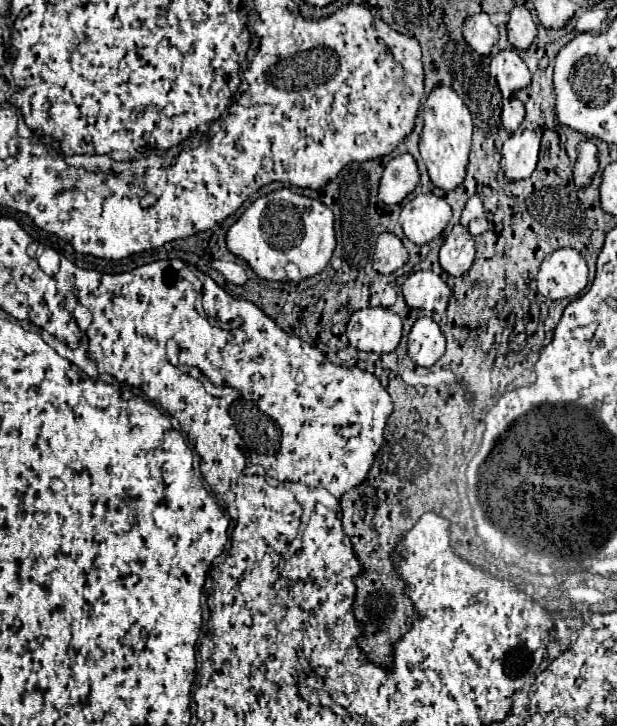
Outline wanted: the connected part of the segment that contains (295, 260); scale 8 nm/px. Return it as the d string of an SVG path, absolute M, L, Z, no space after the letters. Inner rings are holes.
M281 188L257 198L227 230L225 244L233 256L243 258L263 280L289 282L285 274L287 264L295 264L301 272L301 280L305 280L319 274L331 260L335 248L333 212L319 200Z

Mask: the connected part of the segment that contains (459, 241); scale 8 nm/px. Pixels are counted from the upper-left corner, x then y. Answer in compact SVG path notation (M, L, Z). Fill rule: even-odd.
M453 226L451 234L445 238L441 252L439 252L439 264L441 268L451 276L463 276L469 272L473 260L475 260L475 246L473 236L461 226Z

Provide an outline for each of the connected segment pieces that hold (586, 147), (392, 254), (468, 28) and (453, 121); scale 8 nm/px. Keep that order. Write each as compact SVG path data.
M585 140L579 146L579 160L575 164L575 184L587 186L595 172L597 172L597 146L591 140Z
M383 232L375 246L373 268L379 274L391 274L391 272L403 268L405 262L407 262L407 250L405 250L403 242L395 234Z
M479 12L465 20L463 36L475 52L487 56L491 52L493 44L499 40L499 30L497 30L497 26L491 24L491 20L485 12Z
M437 86L423 104L425 126L421 132L421 158L429 170L431 182L441 190L455 190L463 184L467 172L467 156L471 150L473 118L463 100L449 86Z

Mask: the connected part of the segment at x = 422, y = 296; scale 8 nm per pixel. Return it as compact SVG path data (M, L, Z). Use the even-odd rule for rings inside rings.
M419 270L405 280L403 296L409 308L441 314L447 310L451 290L439 274L431 270Z

